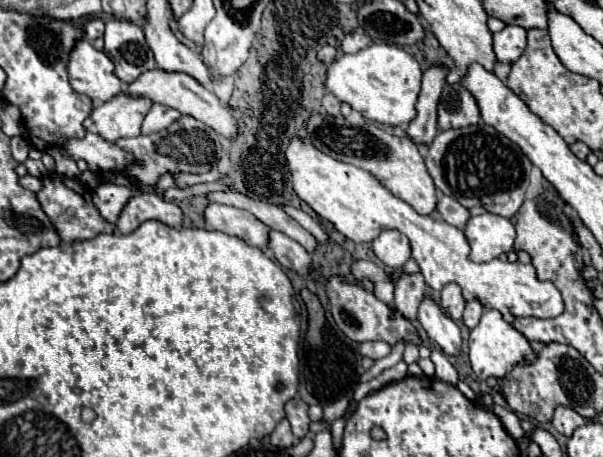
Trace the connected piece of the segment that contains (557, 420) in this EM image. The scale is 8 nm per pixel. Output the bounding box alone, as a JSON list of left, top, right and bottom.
[552,407,586,437]

